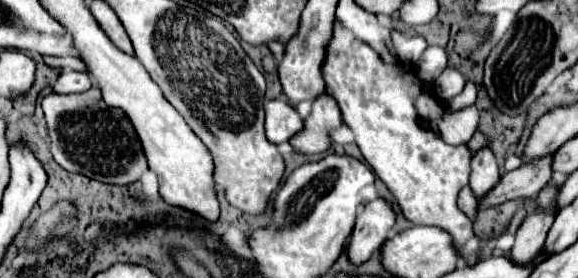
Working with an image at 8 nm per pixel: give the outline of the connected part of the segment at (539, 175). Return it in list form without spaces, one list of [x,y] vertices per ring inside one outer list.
[[[546,156],[538,162],[528,162],[522,168],[506,172],[500,178],[500,182],[488,194],[480,198],[480,206],[490,208],[490,206],[498,206],[508,200],[536,196],[552,178],[550,158],[552,156]]]

